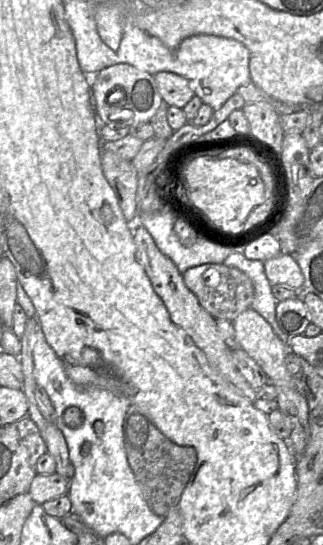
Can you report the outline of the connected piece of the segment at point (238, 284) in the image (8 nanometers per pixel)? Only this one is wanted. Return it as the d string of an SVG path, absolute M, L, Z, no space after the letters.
M203 264L189 268L183 274L186 286L198 298L200 305L215 319L233 321L238 315L251 308L255 289L252 280L243 271L224 264Z

